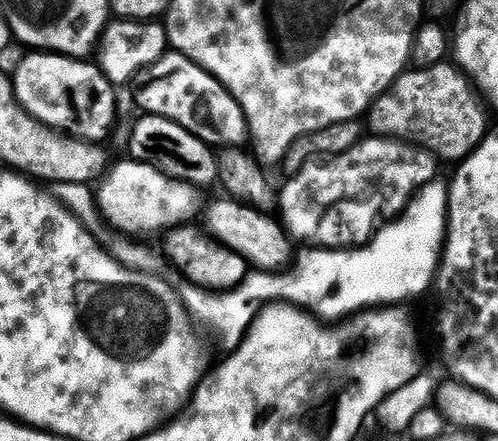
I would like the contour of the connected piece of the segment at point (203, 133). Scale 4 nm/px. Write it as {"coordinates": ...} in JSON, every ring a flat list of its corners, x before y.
{"coordinates":[[169,51,150,68,137,73,134,92,141,114,170,119,178,123,178,127,186,127,186,131,190,131,210,147,235,149,243,146,243,141,249,140,248,121,230,91,217,77,213,77,181,53]]}

